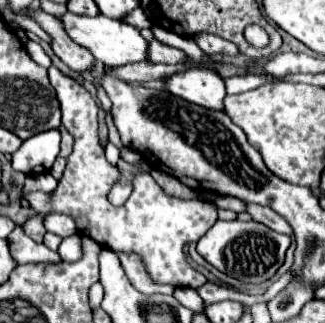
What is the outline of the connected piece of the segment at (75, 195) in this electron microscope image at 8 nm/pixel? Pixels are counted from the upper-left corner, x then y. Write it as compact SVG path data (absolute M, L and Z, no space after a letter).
M51 65L47 73L61 103L63 127L73 135L75 145L73 153L67 157L67 167L55 193L51 197L39 191L25 193L23 197L29 201L29 205L37 213L65 213L73 217L77 223L77 231L99 241L101 247L109 247L113 251L139 253L147 265L149 275L157 283L193 289L207 283L205 275L201 275L187 263L183 247L191 241L199 241L209 231L209 227L217 221L217 207L203 199L183 201L169 197L163 193L163 189L155 183L155 179L149 173L135 177L133 193L121 207L111 205L107 201L107 193L113 187L113 181L119 179L119 169L107 163L105 151L99 145L97 101L89 95L89 91L83 85L63 75L57 67Z

